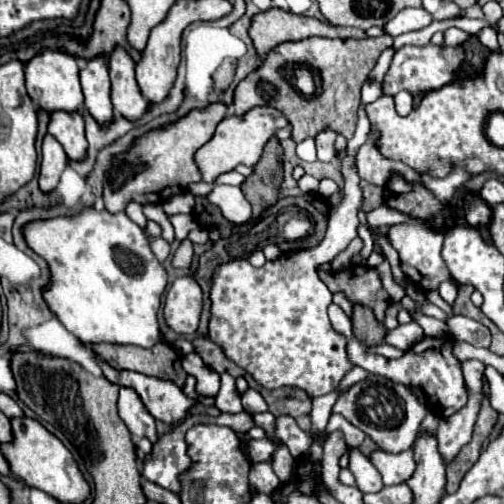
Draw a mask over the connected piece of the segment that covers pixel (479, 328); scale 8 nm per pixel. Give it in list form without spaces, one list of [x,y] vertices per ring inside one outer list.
[[[454,315],[448,321],[448,325],[450,325],[454,339],[468,341],[474,347],[490,347],[490,331],[482,323],[468,319],[468,317],[462,317],[462,315]]]

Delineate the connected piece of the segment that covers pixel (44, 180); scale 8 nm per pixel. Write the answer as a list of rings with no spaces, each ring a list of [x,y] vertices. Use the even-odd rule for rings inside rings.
[[[46,135],[42,143],[42,163],[40,163],[40,177],[38,177],[40,189],[44,193],[50,193],[56,189],[66,165],[68,165],[68,159],[66,159],[66,153],[62,151],[62,145],[52,135]]]

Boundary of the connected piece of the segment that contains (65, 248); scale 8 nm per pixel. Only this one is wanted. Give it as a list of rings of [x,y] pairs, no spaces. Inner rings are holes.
[[[90,207],[74,217],[28,223],[24,227],[24,237],[28,247],[48,261],[52,281],[44,291],[44,299],[50,305],[50,311],[82,343],[114,343],[152,349],[156,343],[164,341],[160,335],[158,309],[160,297],[168,283],[168,273],[154,257],[144,231],[132,219],[128,219],[126,213],[110,215],[108,211],[96,211]]]

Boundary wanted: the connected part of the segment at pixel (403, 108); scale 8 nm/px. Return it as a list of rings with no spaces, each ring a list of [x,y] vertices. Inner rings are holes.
[[[400,91],[396,97],[394,97],[394,105],[396,105],[396,113],[400,117],[406,117],[410,111],[412,111],[412,95],[408,91]]]

